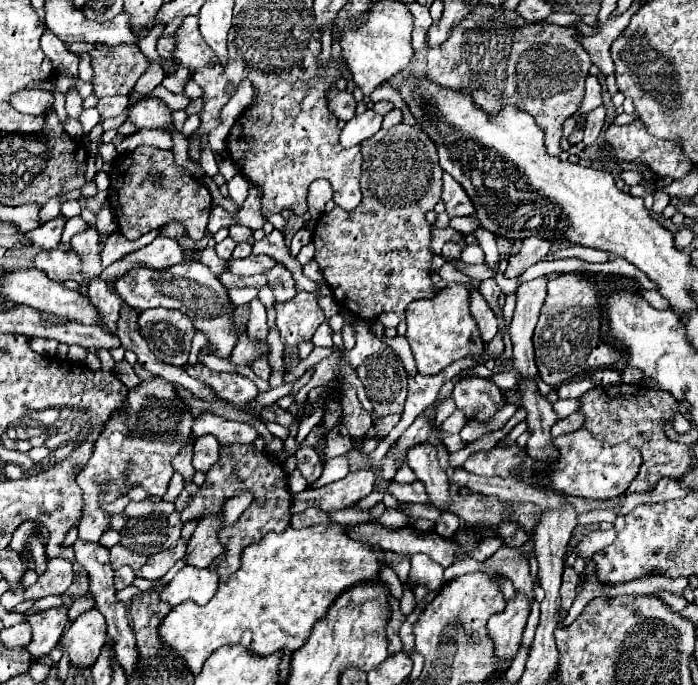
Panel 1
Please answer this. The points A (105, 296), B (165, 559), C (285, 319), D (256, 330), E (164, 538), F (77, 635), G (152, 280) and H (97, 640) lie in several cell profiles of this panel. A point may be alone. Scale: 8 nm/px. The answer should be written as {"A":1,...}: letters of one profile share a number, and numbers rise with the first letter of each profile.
{"A":1,"B":2,"C":3,"D":4,"E":5,"F":6,"G":7,"H":6}

